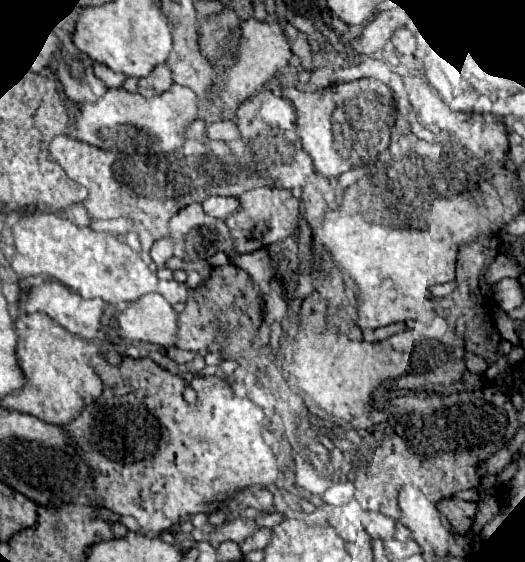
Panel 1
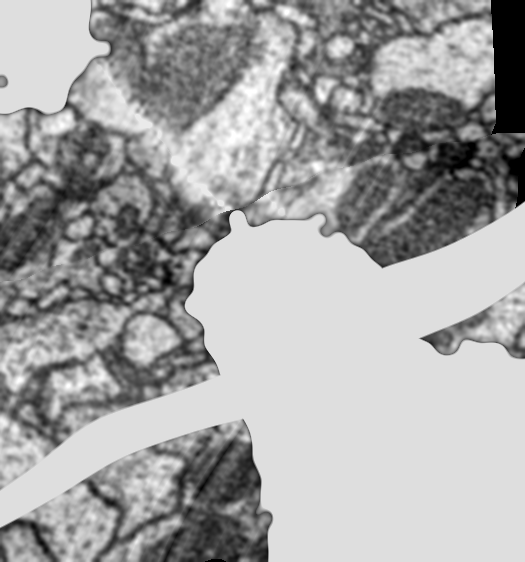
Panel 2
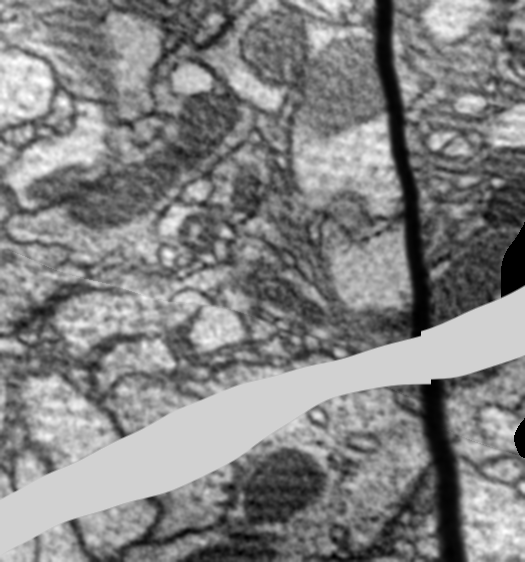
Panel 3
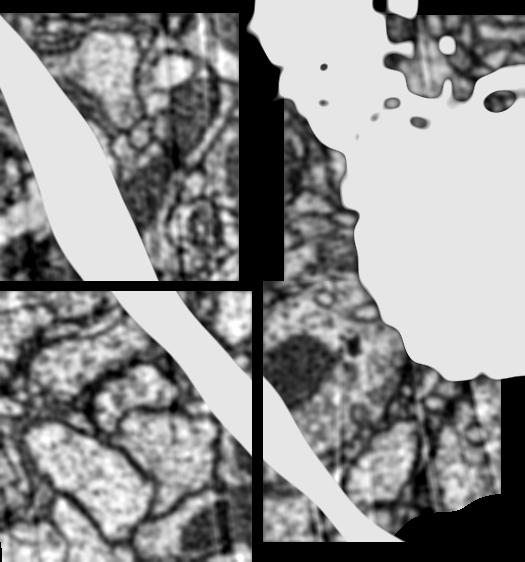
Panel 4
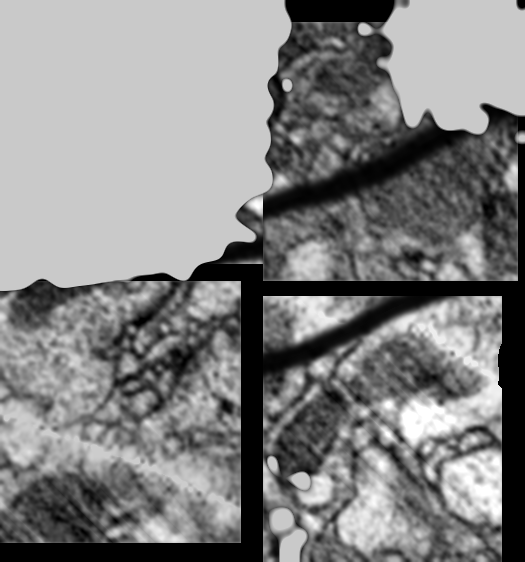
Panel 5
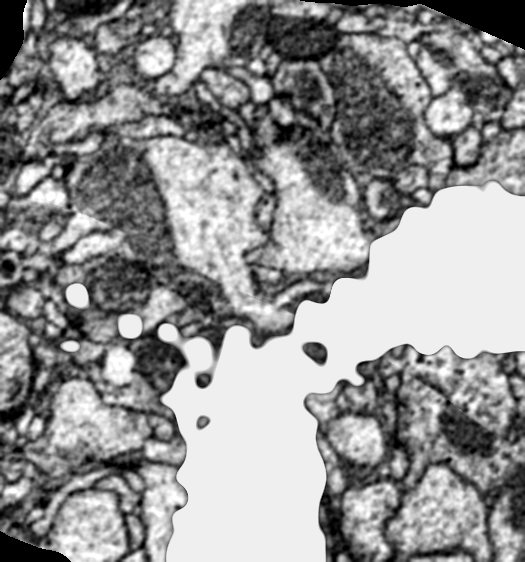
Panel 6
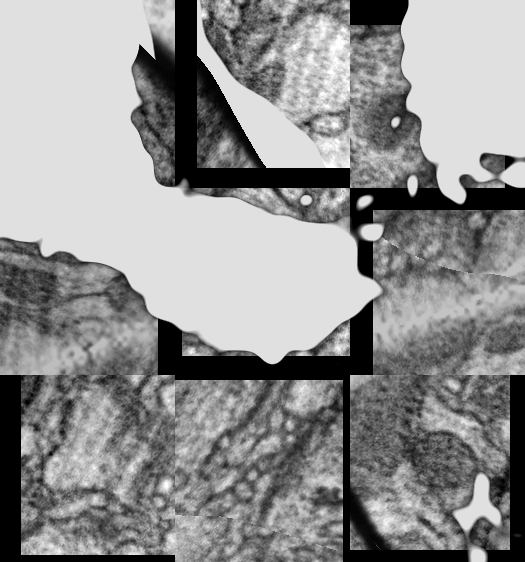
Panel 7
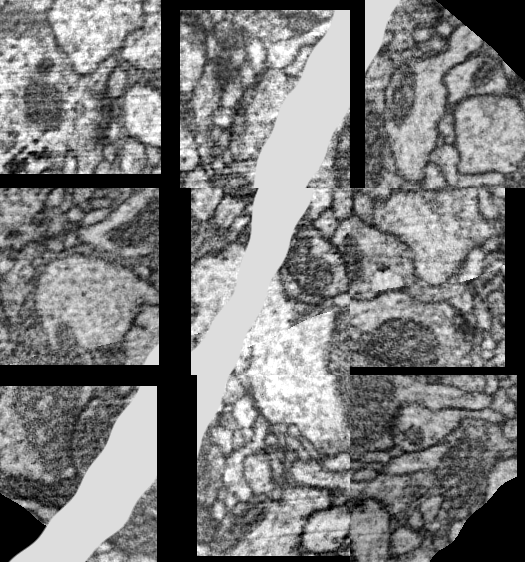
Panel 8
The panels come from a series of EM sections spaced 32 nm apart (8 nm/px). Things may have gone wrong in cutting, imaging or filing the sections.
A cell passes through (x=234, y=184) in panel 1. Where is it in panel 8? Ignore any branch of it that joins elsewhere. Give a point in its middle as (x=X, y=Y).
(x=335, y=153)

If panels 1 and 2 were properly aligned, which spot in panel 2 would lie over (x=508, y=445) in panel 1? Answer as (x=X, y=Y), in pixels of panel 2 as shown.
(x=496, y=196)

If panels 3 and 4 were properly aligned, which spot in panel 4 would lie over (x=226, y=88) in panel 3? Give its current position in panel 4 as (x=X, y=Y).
(x=207, y=69)

